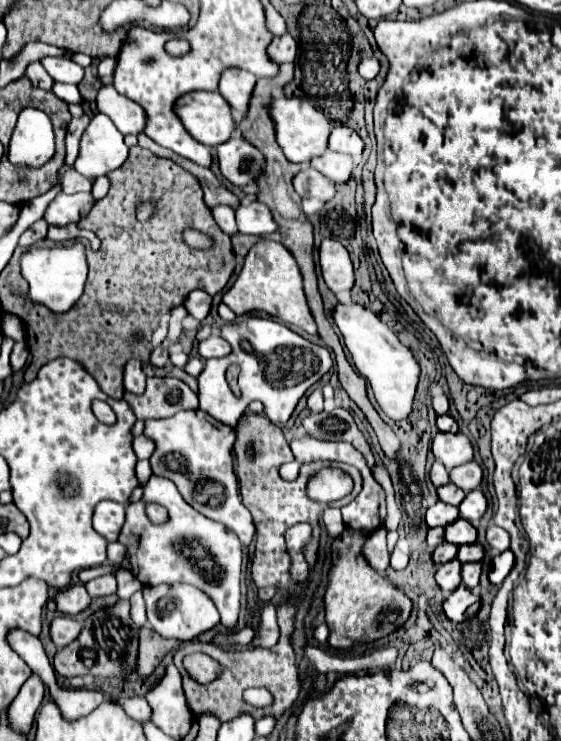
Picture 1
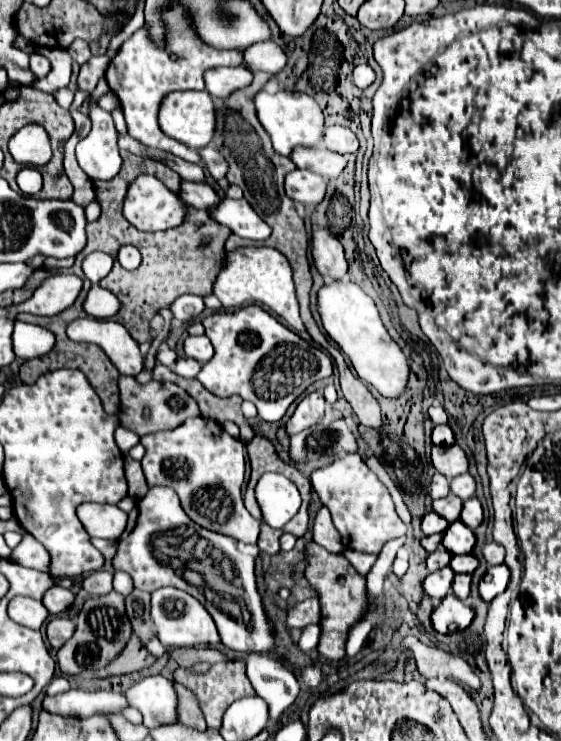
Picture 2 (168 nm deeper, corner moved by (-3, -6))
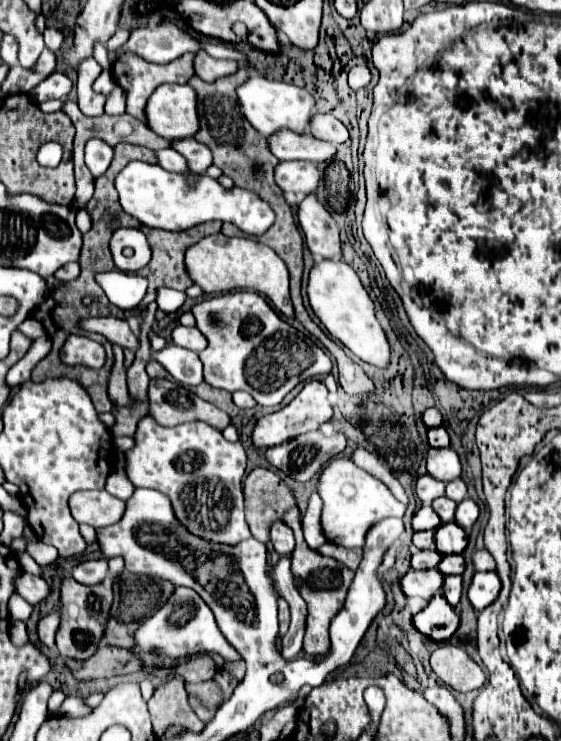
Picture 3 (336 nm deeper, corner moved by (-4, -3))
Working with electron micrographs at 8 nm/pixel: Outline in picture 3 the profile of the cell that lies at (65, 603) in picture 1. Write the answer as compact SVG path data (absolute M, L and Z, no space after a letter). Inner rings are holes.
M21 573L21 577L17 579L17 591L31 605L39 605L41 601L45 601L49 597L51 587L47 585L47 581L43 577L35 577L35 575L29 575L29 573Z

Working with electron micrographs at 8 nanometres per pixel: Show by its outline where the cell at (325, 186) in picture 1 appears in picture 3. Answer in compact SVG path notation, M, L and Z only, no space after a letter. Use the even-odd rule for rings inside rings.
M283 161L275 167L275 181L283 191L313 195L319 187L321 173L309 161Z

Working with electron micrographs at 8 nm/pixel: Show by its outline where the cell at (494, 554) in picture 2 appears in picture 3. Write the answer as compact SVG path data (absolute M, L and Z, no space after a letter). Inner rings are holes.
M485 549L475 551L473 563L475 563L475 569L477 569L477 571L493 571L493 569L495 569L495 559L493 559L493 555L489 555L489 551L485 551Z

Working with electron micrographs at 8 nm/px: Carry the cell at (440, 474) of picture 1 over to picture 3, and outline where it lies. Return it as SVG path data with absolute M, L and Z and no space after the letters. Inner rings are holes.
M423 475L415 483L415 495L423 501L423 505L429 505L433 499L445 495L445 483L433 479L431 475Z

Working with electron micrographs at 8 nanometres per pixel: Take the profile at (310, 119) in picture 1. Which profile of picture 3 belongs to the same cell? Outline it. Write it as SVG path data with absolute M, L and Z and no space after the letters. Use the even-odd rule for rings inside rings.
M251 75L237 89L237 95L239 95L239 103L241 103L243 115L249 119L249 123L263 137L269 137L269 135L273 135L273 131L281 131L281 129L289 129L293 133L303 135L309 129L309 119L313 117L313 111L315 111L315 99L303 87Z

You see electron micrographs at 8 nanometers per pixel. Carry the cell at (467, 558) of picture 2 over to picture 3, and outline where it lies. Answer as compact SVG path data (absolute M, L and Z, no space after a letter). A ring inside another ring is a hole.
M445 555L441 559L441 563L437 565L437 569L443 575L463 575L463 571L465 571L465 559L463 559L463 555Z

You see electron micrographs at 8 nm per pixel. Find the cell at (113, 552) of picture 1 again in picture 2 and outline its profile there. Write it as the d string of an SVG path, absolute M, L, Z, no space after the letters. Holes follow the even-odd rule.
M92 538L92 544L102 552L106 560L110 560L116 554L116 542L112 540L102 540L102 538Z

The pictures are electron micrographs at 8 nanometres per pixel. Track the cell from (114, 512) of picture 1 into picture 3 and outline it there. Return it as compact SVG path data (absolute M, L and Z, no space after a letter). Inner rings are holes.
M77 491L69 499L69 507L77 523L85 523L95 529L117 523L125 513L125 503L107 491Z

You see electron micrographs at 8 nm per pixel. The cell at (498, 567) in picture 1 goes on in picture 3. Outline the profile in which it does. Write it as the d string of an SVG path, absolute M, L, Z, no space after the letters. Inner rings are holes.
M497 571L475 573L473 583L469 587L469 601L477 611L481 611L497 599L499 591L501 591L501 579L499 579Z

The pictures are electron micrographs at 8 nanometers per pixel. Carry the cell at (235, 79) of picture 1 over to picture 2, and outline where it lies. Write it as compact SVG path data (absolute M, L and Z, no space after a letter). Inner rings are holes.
M212 68L204 72L206 92L212 96L216 106L228 98L228 92L248 86L252 82L252 72L246 68Z

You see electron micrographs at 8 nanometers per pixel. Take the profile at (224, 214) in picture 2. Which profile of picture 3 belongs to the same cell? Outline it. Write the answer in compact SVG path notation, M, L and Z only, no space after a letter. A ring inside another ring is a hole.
M131 161L129 167L125 167L117 175L115 187L119 191L119 201L125 213L147 227L165 231L185 231L205 221L227 221L249 235L261 235L275 221L275 213L271 211L271 207L251 191L239 187L223 189L215 179L207 175L197 177L197 185L193 189L183 175L169 173L159 165L149 165L143 161Z

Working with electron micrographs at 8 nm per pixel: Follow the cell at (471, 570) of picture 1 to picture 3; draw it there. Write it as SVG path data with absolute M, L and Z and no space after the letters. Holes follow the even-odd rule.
M447 575L445 577L445 583L443 583L443 595L445 599L455 607L461 599L461 591L463 591L463 577L459 575Z

